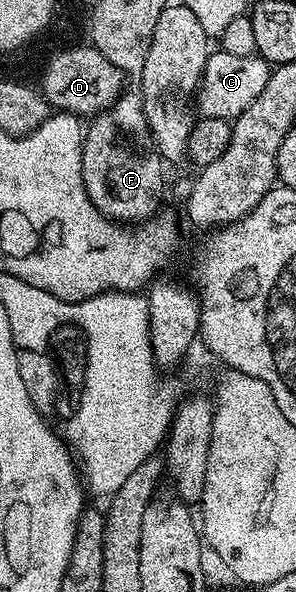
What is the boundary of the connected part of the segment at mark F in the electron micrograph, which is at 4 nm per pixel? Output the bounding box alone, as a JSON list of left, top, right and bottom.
[82,86,164,222]

